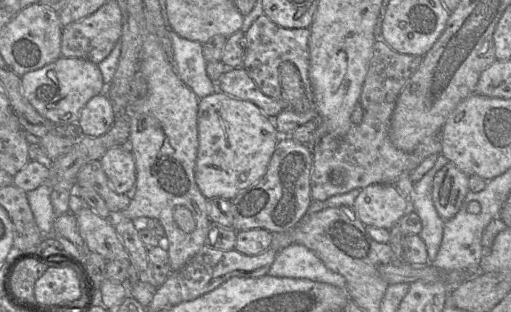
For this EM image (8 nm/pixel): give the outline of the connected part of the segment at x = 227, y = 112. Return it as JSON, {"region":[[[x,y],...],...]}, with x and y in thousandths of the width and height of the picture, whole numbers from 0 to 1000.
{"region":[[[432,292],[389,317],[386,375],[389,465],[382,583],[407,641],[436,635],[452,644],[517,564],[548,429],[534,381],[497,330]]]}

